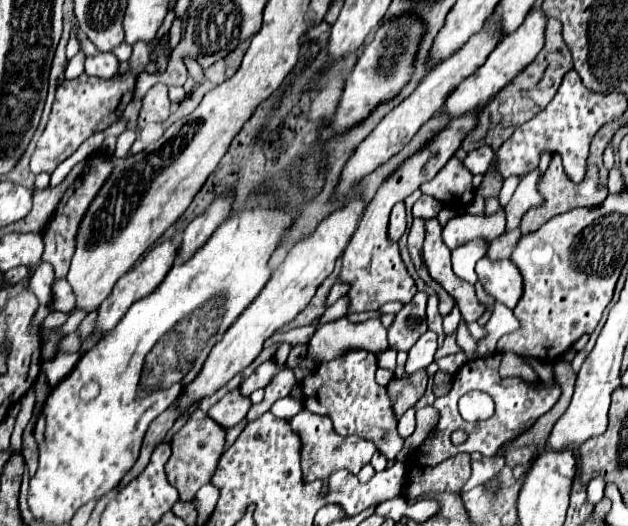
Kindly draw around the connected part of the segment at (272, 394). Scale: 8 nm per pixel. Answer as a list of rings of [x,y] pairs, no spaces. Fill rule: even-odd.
[[[285,367],[283,371],[279,371],[279,373],[269,381],[269,385],[265,387],[265,399],[263,399],[259,405],[253,405],[253,407],[249,409],[249,413],[247,413],[247,417],[245,417],[247,423],[251,423],[251,421],[259,419],[263,413],[267,413],[267,411],[271,409],[273,401],[289,395],[295,385],[297,385],[297,379],[295,379],[293,369]]]

